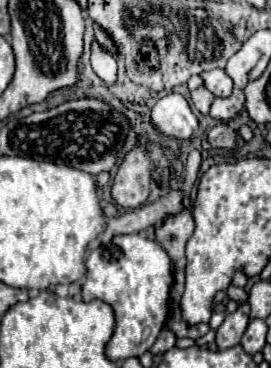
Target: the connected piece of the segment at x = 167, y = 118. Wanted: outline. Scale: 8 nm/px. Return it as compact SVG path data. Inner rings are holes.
M169 93L161 97L151 111L151 121L159 127L161 133L179 141L191 139L199 125L189 103L179 93Z

